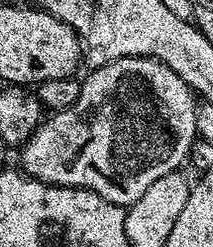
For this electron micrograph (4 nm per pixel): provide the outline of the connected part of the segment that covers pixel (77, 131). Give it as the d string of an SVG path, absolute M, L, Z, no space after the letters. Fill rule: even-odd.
M140 55L137 57L125 57L124 59L107 63L103 67L96 67L90 74L91 76L87 80L84 78L79 84L77 101L73 101L73 105L69 105L69 109L61 109L48 114L43 122L39 124L36 131L27 138L27 142L22 144L21 150L18 152L18 154L20 153L19 159L23 162L20 163L21 170L26 175L31 175L43 183L55 183L58 187L80 187L86 191L92 191L101 197L105 197L105 201L126 209L139 200L145 193L145 189L149 189L149 185L153 185L153 181L157 181L157 177L165 177L170 171L180 170L184 166L182 163L186 164L188 162L191 146L195 144L197 138L197 96L190 85L185 81L181 81L181 77L177 77L177 73L173 73L173 69L169 69L169 65L165 65L159 59L146 59Z

